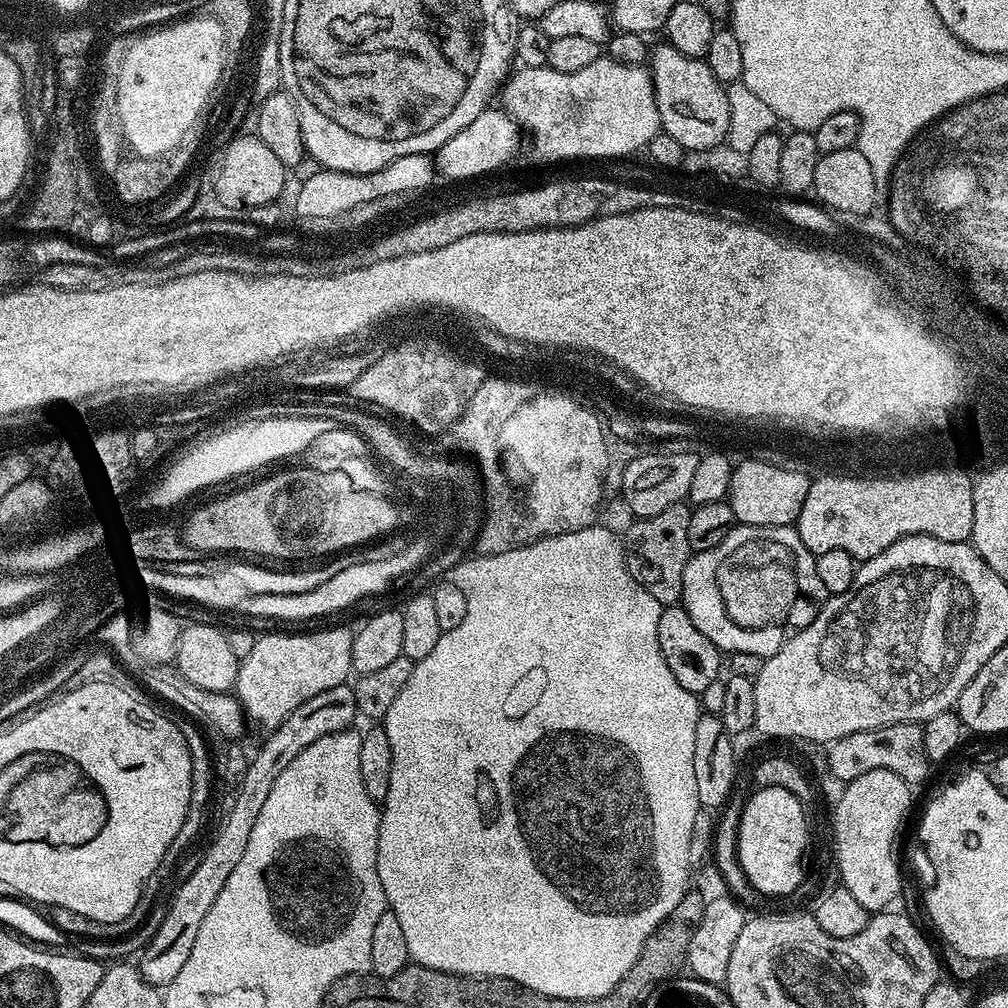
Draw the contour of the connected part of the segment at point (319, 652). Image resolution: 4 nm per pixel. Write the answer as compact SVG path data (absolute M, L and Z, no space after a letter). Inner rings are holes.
M344 626L305 636L281 636L279 632L257 635L254 650L240 661L236 675L234 695L240 701L244 715L249 721L257 720L267 730L275 730L291 712L302 706L302 702L314 698L314 694L322 694L322 690L345 683L353 675L352 638L353 633Z

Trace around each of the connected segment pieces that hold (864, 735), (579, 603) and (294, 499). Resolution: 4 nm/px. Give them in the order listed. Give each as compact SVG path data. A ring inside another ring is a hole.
M919 723L887 724L874 730L862 730L854 734L846 734L846 738L838 738L827 745L828 770L834 779L840 779L843 785L854 778L862 778L862 774L870 774L870 770L890 770L890 774L898 774L909 786L917 786L928 776L930 761L926 754L924 730Z
M593 526L593 527L590 527L590 528L583 528L583 529L582 529L582 530L578 530L578 531L577 531L577 532L567 532L567 533L566 533L566 534L558 534L558 535L557 535L557 536L547 536L547 537L546 537L546 538L542 538L542 539L541 539L541 540L539 540L539 541L538 541L538 542L534 542L534 543L533 543L533 544L527 544L527 545L526 545L526 546L522 546L522 547L521 547L521 548L519 548L519 549L518 549L518 550L506 550L506 551L505 551L505 552L503 552L503 553L502 553L502 554L490 554L490 555L489 555L489 556L481 556L481 555L479 555L479 554L476 554L476 555L473 555L473 557L474 557L474 558L473 558L473 560L464 560L464 561L462 561L462 562L461 562L461 564L460 564L460 565L458 565L458 566L457 566L457 568L456 568L456 569L454 569L454 570L453 570L453 572L452 572L452 576L450 576L450 580L451 580L451 583L454 583L454 584L456 584L456 585L457 585L457 586L458 586L458 587L459 587L459 588L460 588L460 589L461 589L461 590L462 590L462 594L466 594L466 618L462 618L462 623L461 623L461 624L460 624L460 625L458 625L458 627L456 627L456 629L454 629L454 630L446 630L446 631L445 631L445 632L441 632L441 634L440 634L440 637L439 637L439 638L438 638L438 646L434 646L434 650L430 650L430 654L426 654L426 658L422 658L422 659L421 659L421 660L417 660L417 661L415 661L415 663L413 663L413 666L412 666L412 673L411 673L411 674L410 674L410 682L409 682L409 683L408 683L408 684L407 684L407 685L406 685L406 686L402 686L402 694L398 694L398 698L394 698L394 703L392 703L392 705L391 705L391 706L390 706L390 710L389 710L389 711L388 711L388 712L387 712L387 714L385 714L385 716L384 716L384 717L382 717L382 727L383 727L383 729L384 729L384 733L385 733L385 734L386 734L386 738L390 738L390 754L391 754L391 755L392 755L392 765L391 765L391 766L390 766L390 790L389 790L389 792L387 792L387 794L386 794L386 798L385 798L385 799L384 799L384 800L383 800L383 802L382 802L382 811L381 811L381 813L380 813L380 829L379 829L379 830L378 830L378 878L382 878L382 890L383 890L383 891L384 891L384 893L385 893L385 894L386 894L386 898L387 898L387 899L388 899L388 908L389 908L389 909L390 909L390 910L391 910L391 912L393 912L393 913L394 913L394 915L396 915L396 917L397 917L397 918L398 918L398 922L399 922L399 923L400 923L400 924L401 924L401 925L402 925L402 931L404 931L404 935L405 935L405 937L406 937L406 950L407 950L407 951L408 951L408 955L409 955L409 957L411 957L411 959L412 959L412 960L413 960L413 961L415 961L415 963L418 963L418 964L420 964L420 965L422 965L422 966L423 966L423 968L433 968L433 969L434 969L434 970L438 970L438 971L439 971L439 972L453 972L453 974L455 974L455 976L467 976L467 975L468 975L468 974L473 974L473 972L497 972L497 973L504 973L504 975L508 975L508 976L514 976L514 977L516 977L516 978L517 978L517 979L518 979L518 980L523 980L523 982L524 982L524 983L526 983L526 984L530 984L530 985L532 985L532 986L533 986L533 987L534 987L534 988L539 988L539 989L543 989L543 990L544 990L544 992L550 992L550 993L560 993L560 994L561 994L561 995L564 995L564 996L594 996L594 995L600 995L600 994L601 994L601 993L602 993L602 992L608 992L608 990L609 990L609 989L611 989L611 987L613 987L613 986L614 986L614 981L616 981L616 980L619 980L619 978L620 978L620 973L621 973L621 972L625 972L625 970L628 970L628 971L629 971L629 970L631 970L631 969L632 969L632 968L633 968L633 966L635 966L635 965L636 965L636 959L638 959L638 957L640 957L640 951L641 951L641 950L642 950L642 946L643 946L643 945L644 945L644 944L645 944L645 943L646 943L646 942L647 942L647 940L648 940L648 938L649 938L649 936L650 936L650 934L651 934L651 933L652 933L652 932L653 932L653 931L655 931L655 930L656 930L656 929L659 929L659 926L660 926L660 923L661 923L661 922L662 922L662 921L664 921L664 919L665 919L665 918L667 918L667 917L668 917L668 916L669 916L669 914L670 914L670 913L672 913L672 912L673 912L673 911L674 911L674 909L676 909L676 908L677 908L677 907L678 907L678 905L679 905L679 904L680 904L680 903L681 903L681 901L683 901L683 898L684 898L684 893L685 893L685 892L687 892L687 891L689 891L689 888L690 888L690 866L691 866L691 862L690 862L690 834L691 834L691 830L692 830L692 829L693 829L693 825L694 825L694 816L695 816L695 815L696 815L696 814L698 814L698 812L699 812L699 811L700 811L700 809L701 809L701 806L700 806L700 803L699 803L699 802L698 802L698 782L694 782L694 726L698 726L698 718L699 718L699 717L700 717L700 716L701 716L701 714L702 714L702 709L701 709L701 707L700 707L700 702L699 702L699 699L698 699L698 696L697 696L697 693L695 693L695 692L691 692L691 691L690 691L690 690L686 690L686 686L678 686L678 682L677 682L677 681L676 681L676 679L675 679L675 678L674 678L674 674L670 674L670 666L666 666L666 658L662 658L662 650L661 650L661 649L660 649L660 647L659 647L659 646L658 646L658 618L659 618L659 617L660 617L660 609L661 609L661 607L662 607L662 606L661 606L661 604L659 604L659 603L658 603L658 601L657 601L657 600L656 600L656 599L655 599L655 598L654 598L654 594L650 594L650 593L649 593L649 592L648 592L648 591L646 591L646 590L645 590L645 589L644 589L644 587L643 587L643 586L641 586L641 585L640 585L640 584L639 584L639 582L637 582L637 580L635 580L635 579L634 579L634 578L633 578L633 577L632 577L632 575L631 575L631 574L630 574L630 570L629 570L629 569L628 569L628 564L627 564L627 562L625 562L625 561L624 561L624 545L623 545L623 543L622 543L622 540L621 540L621 537L620 537L620 536L619 536L619 535L616 535L616 534L614 534L614 533L612 533L612 532L611 532L611 531L610 531L610 530L608 530L608 529L604 529L604 528L601 528L601 527L599 527L599 526Z
M292 468L289 472L276 472L273 476L268 476L265 480L260 480L257 484L252 484L249 488L240 488L237 492L232 492L229 496L224 496L221 500L212 500L205 508L200 508L188 520L188 525L182 529L183 540L192 544L198 551L203 554L209 552L253 552L256 558L264 558L260 556L273 556L273 561L284 562L280 560L304 560L307 556L324 556L320 558L328 558L333 554L340 554L343 548L355 549L357 546L367 545L369 542L375 541L377 538L384 538L393 531L391 529L398 523L398 508L395 503L392 504L384 496L375 496L372 492L363 492L363 487L358 486L354 482L350 482L350 478L345 472L339 470L327 470L328 472L319 472L316 468Z

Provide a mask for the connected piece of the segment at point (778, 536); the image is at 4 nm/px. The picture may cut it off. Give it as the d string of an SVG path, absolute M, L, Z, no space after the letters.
M737 524L710 550L702 550L688 557L688 565L682 578L682 607L694 618L694 626L714 642L721 653L758 654L770 657L775 654L794 634L814 622L824 607L829 594L818 578L816 557L802 542L795 527L750 526Z

